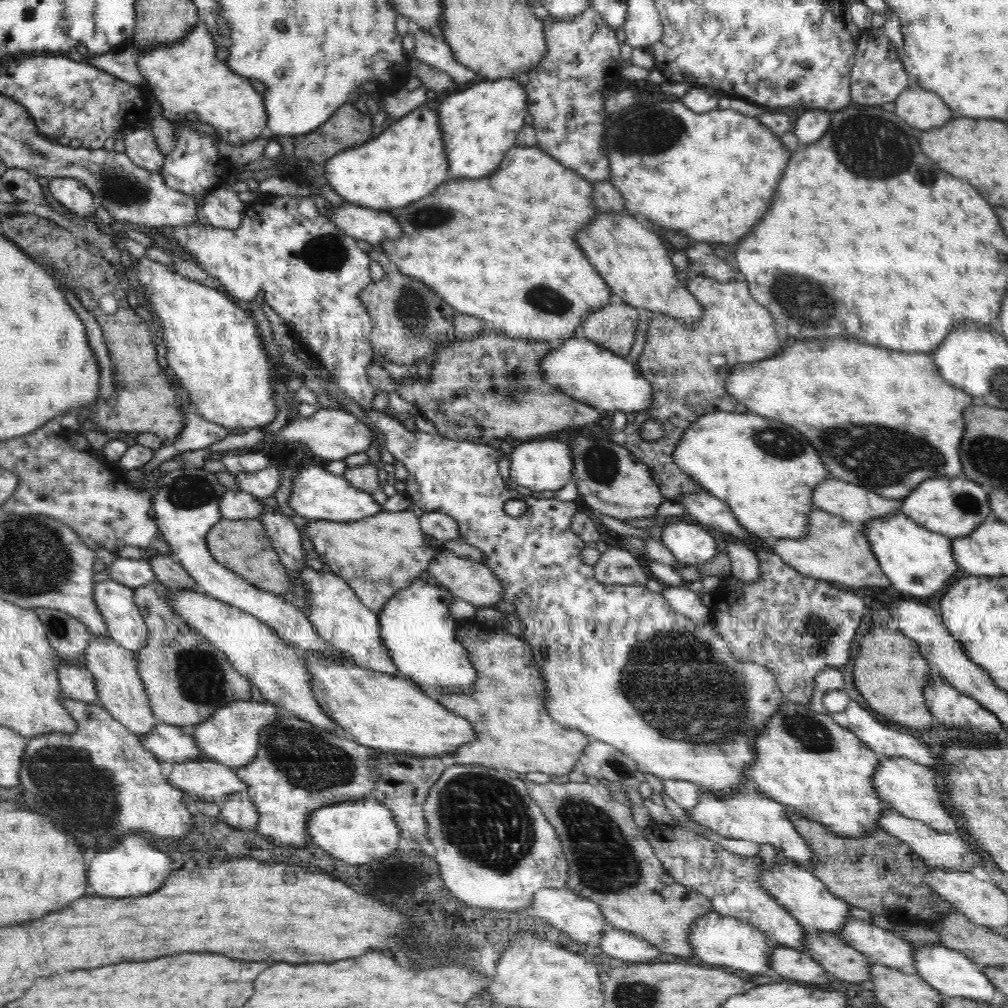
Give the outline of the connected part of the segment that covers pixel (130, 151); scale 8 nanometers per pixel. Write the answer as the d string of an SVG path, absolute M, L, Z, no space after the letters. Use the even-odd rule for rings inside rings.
M133 127L133 131L126 136L125 144L125 153L134 164L150 172L161 172L165 156L158 149L151 131Z

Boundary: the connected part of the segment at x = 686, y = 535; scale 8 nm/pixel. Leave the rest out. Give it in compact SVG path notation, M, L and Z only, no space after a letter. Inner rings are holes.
M683 518L668 522L666 528L664 527L664 532L656 532L656 535L674 553L678 561L688 565L707 563L721 550L716 533L696 522L689 522Z

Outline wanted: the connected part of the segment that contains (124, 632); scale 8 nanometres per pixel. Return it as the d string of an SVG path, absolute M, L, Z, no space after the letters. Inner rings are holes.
M104 580L94 584L94 601L108 627L109 636L126 650L138 651L146 646L148 640L148 627L139 612L139 606L133 599L134 588L118 581Z

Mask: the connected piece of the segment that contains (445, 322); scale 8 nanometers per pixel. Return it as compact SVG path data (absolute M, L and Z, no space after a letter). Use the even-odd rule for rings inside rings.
M393 269L393 272L385 274L378 281L368 283L368 286L358 294L358 299L362 301L362 305L371 315L374 328L372 329L372 344L376 355L400 364L400 366L412 366L417 362L429 362L436 356L439 351L442 351L442 346L450 346L456 342L454 336L454 314L457 314L456 309L438 298L428 285Z

